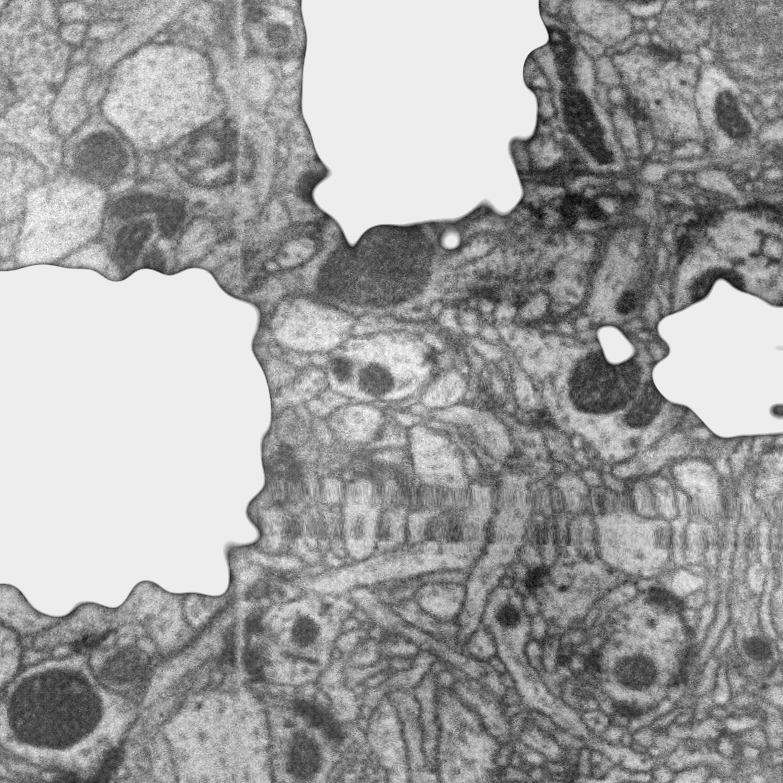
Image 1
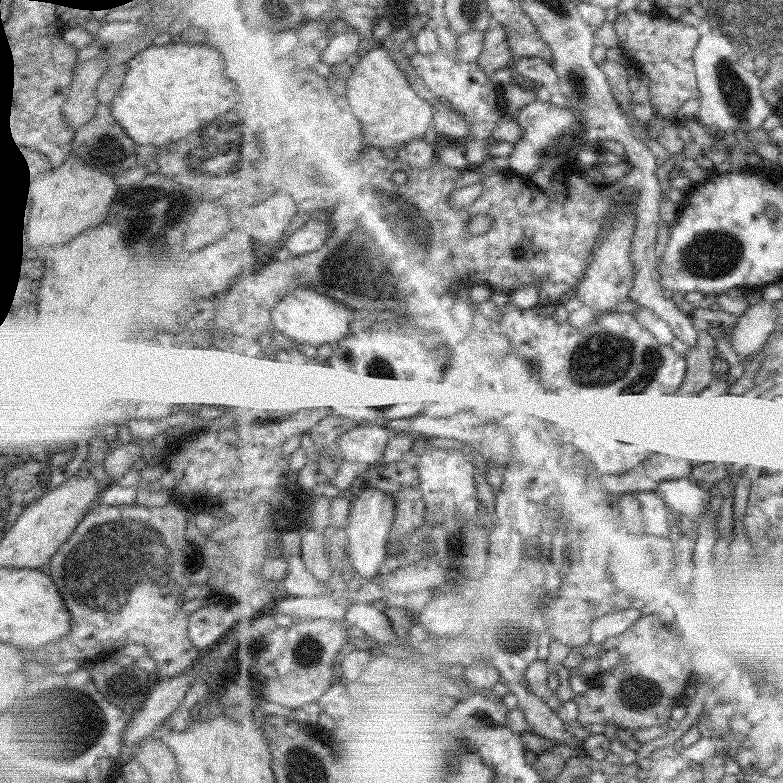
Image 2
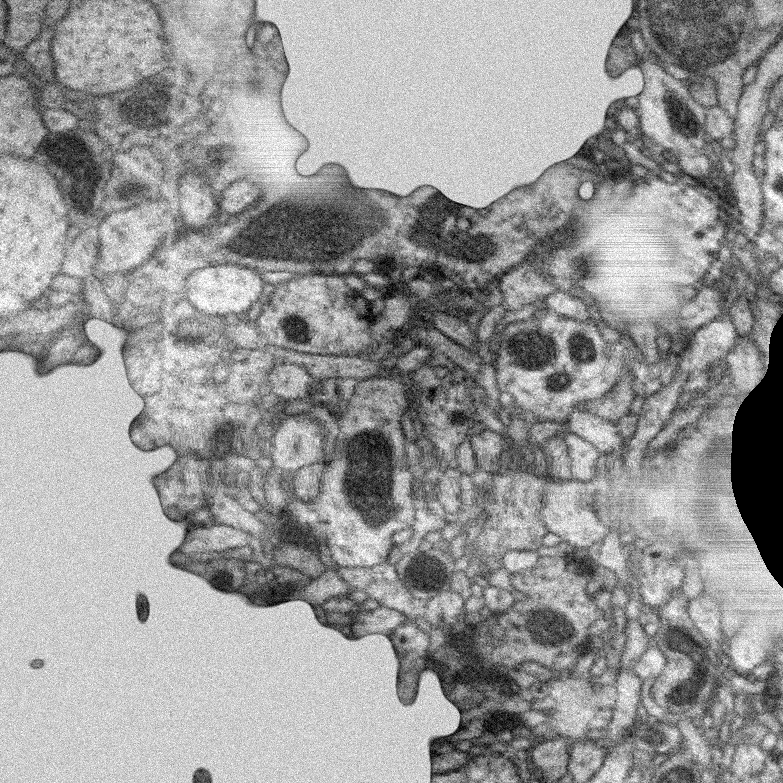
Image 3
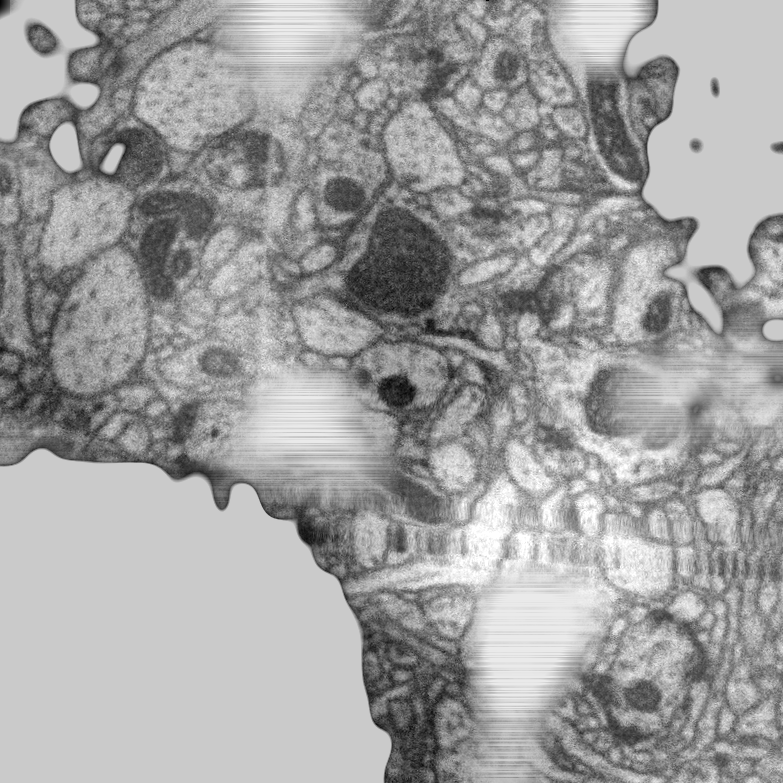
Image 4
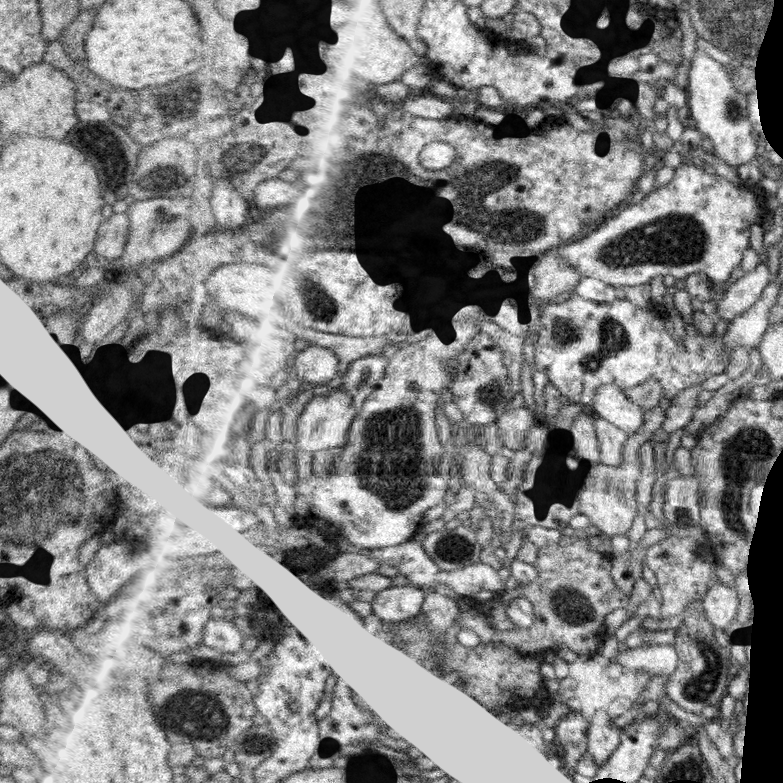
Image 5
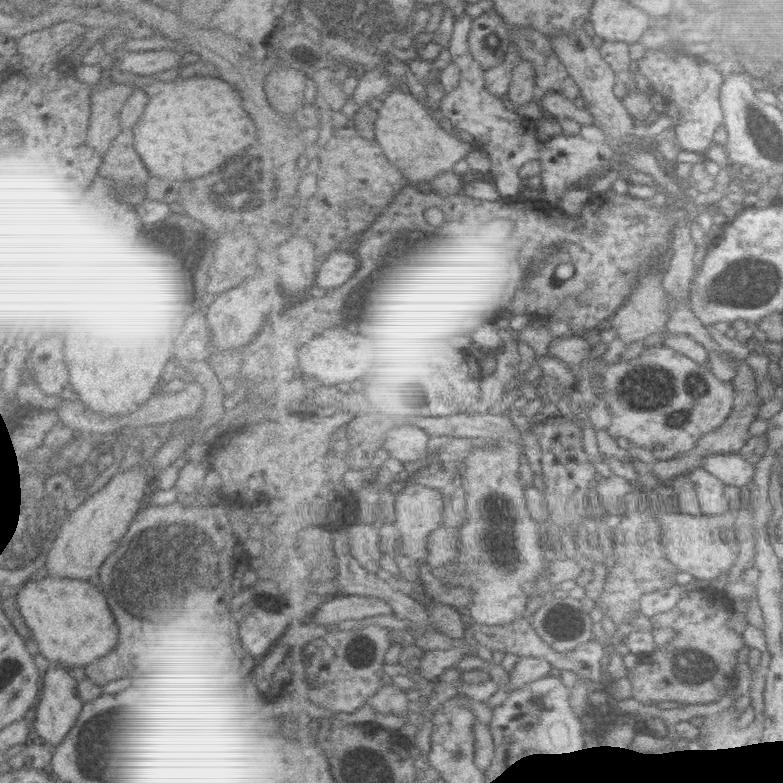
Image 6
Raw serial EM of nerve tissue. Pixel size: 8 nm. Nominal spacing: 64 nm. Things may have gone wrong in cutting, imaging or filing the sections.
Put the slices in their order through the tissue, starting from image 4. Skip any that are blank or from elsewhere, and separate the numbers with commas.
4, 1, 2, 6, 3, 5

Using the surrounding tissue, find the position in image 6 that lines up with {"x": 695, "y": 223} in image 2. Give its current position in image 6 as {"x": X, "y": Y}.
{"x": 730, "y": 254}

